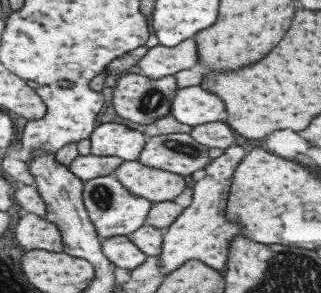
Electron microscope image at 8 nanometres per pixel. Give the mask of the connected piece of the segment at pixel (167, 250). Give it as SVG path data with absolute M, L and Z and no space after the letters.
M239 145L227 146L223 153L214 158L207 167L205 175L198 181L194 181L190 204L181 210L181 213L163 231L161 251L158 255L158 267L163 269L163 275L183 266L189 259L202 261L215 272L225 271L229 243L241 234L241 228L237 223L229 223L225 217L225 204L227 194L231 186L231 178L237 164L241 162L246 151Z

